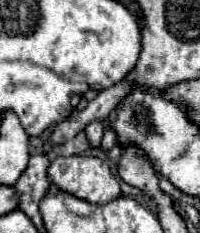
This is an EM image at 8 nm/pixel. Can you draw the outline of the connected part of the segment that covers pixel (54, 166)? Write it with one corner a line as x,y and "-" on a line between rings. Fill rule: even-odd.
57,157
49,165
51,183
89,203
109,203
121,195
119,181
109,165
89,157

